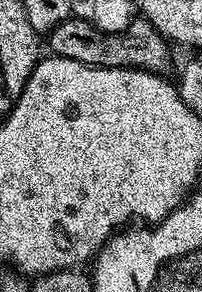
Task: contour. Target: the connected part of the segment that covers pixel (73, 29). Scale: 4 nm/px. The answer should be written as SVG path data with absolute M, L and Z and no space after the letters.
M69 17L63 19L53 31L47 32L46 47L57 59L78 61L87 67L133 67L136 71L167 72L172 63L173 48L167 39L148 24L147 19L137 17L121 31L103 31L90 21Z

